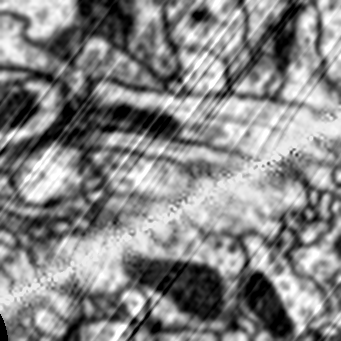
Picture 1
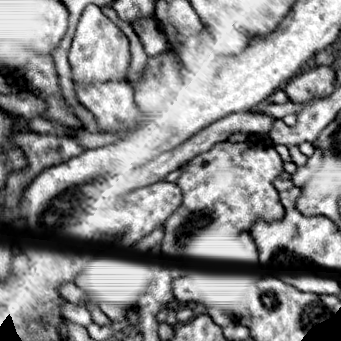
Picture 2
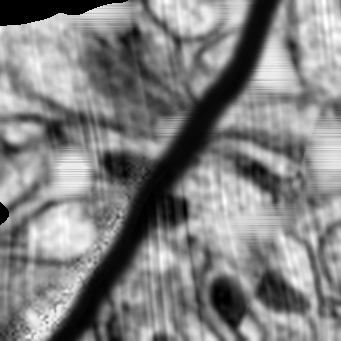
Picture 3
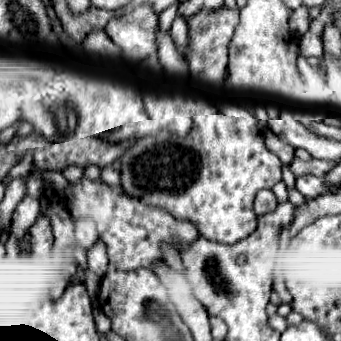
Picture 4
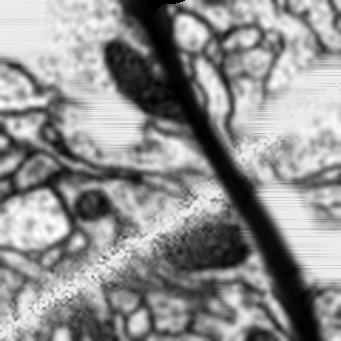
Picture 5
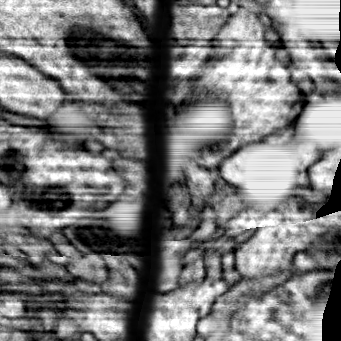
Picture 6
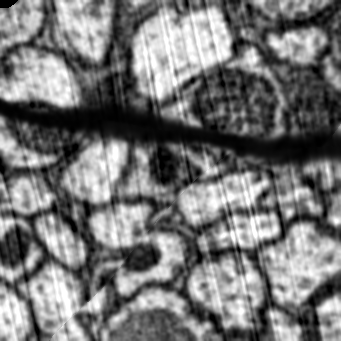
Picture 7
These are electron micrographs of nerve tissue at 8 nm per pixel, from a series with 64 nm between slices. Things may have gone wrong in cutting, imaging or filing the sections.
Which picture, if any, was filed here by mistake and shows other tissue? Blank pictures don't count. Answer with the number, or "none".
7

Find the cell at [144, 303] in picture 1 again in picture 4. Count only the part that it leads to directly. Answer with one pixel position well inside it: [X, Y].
[86, 232]

